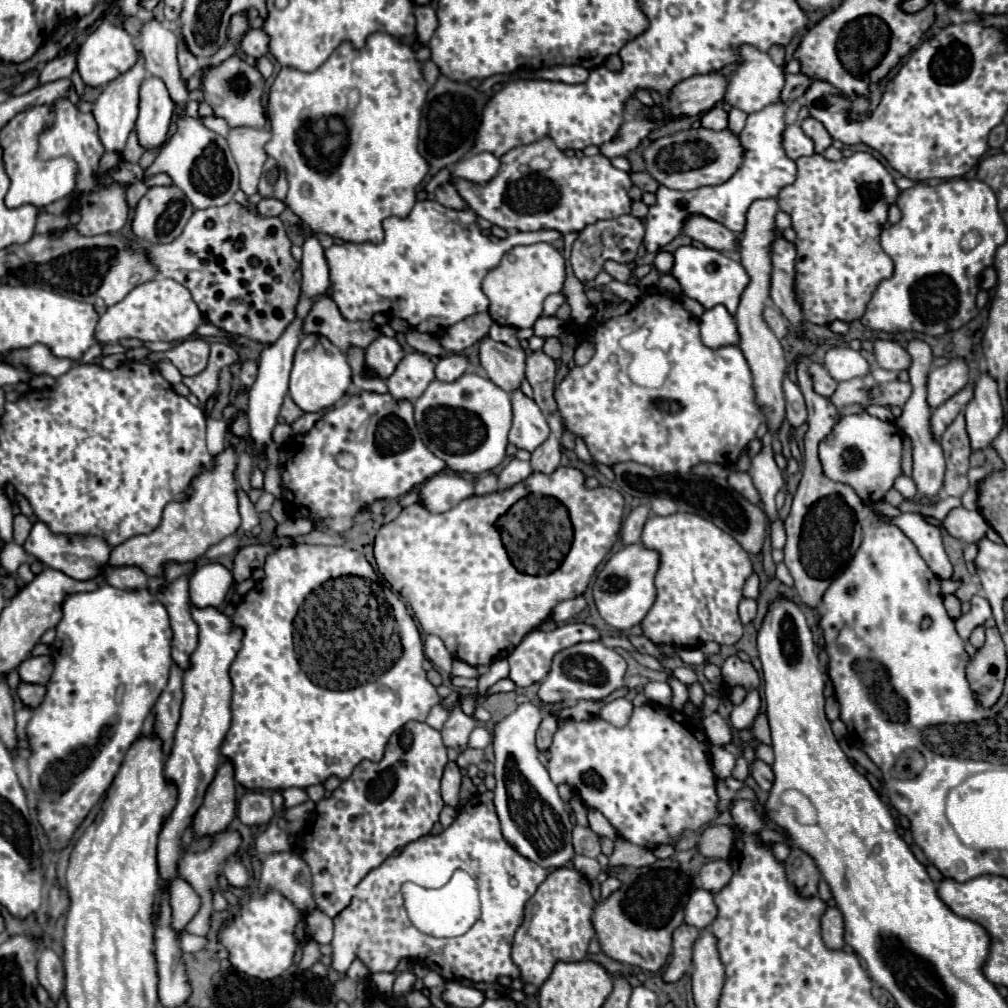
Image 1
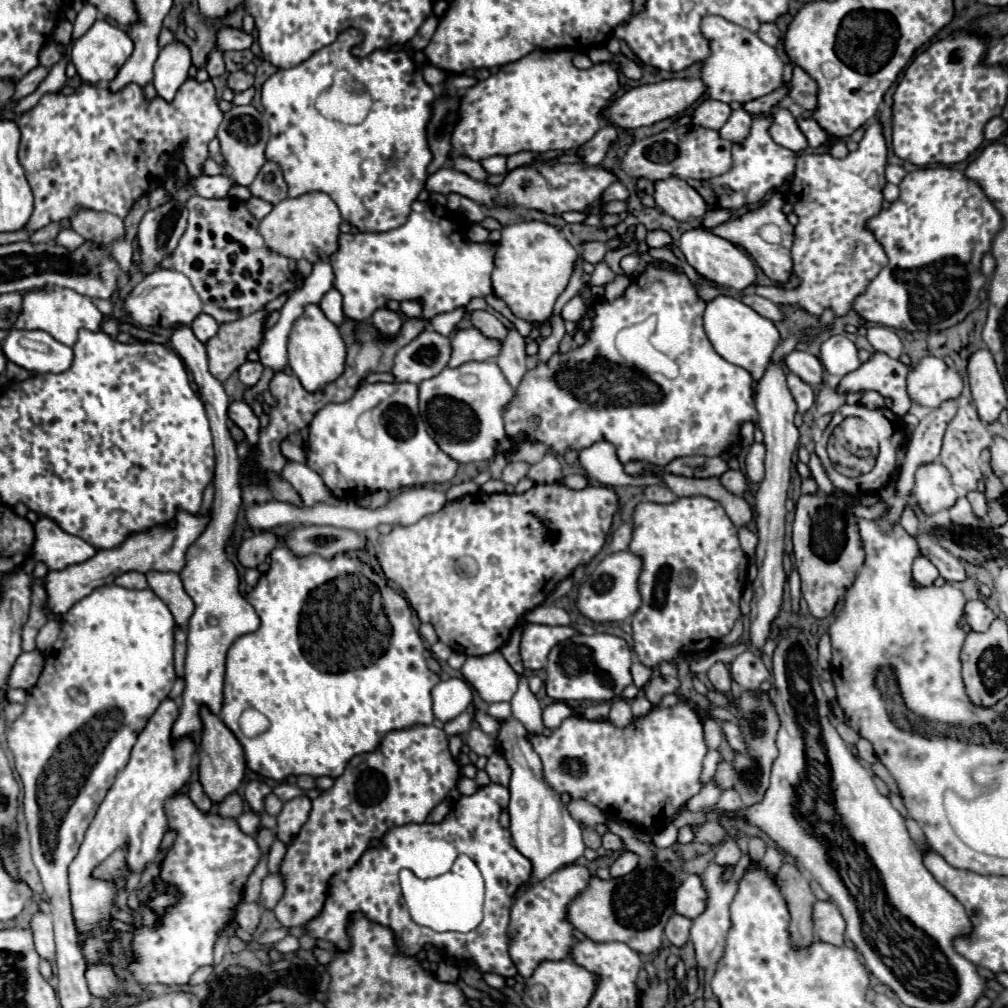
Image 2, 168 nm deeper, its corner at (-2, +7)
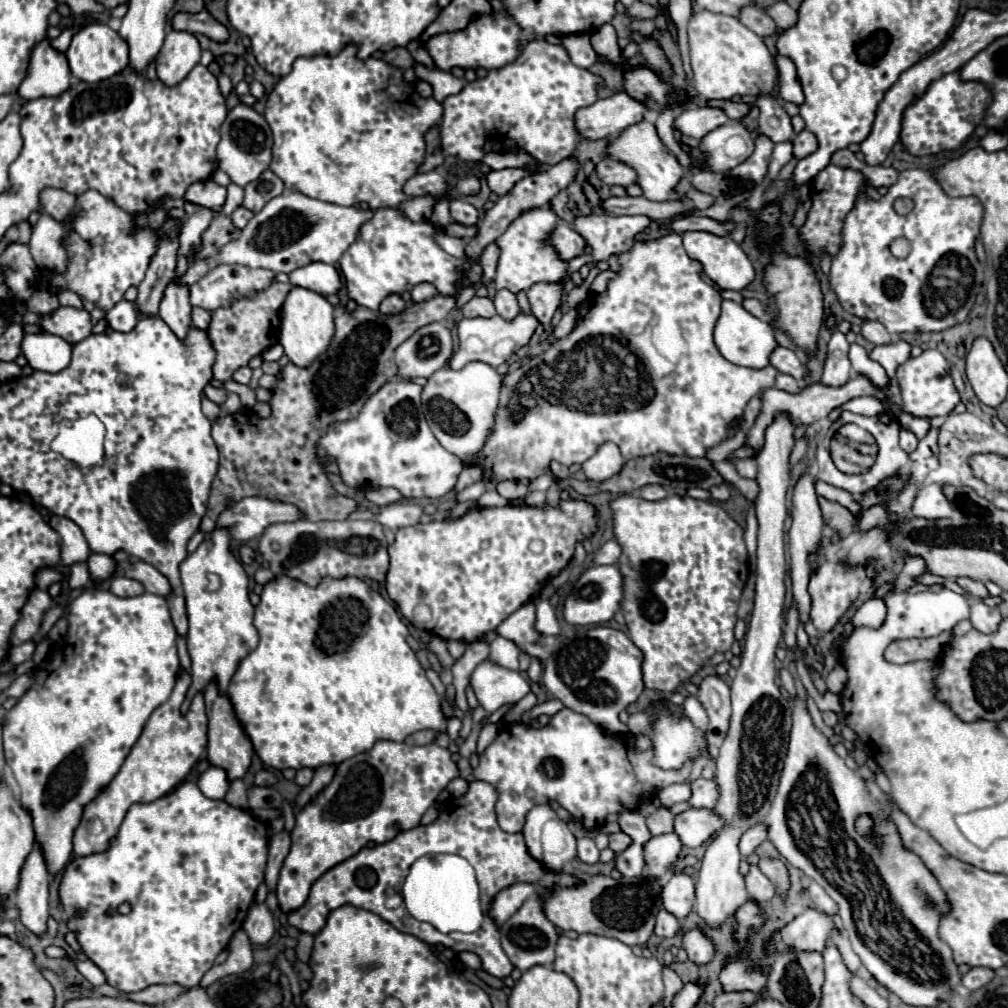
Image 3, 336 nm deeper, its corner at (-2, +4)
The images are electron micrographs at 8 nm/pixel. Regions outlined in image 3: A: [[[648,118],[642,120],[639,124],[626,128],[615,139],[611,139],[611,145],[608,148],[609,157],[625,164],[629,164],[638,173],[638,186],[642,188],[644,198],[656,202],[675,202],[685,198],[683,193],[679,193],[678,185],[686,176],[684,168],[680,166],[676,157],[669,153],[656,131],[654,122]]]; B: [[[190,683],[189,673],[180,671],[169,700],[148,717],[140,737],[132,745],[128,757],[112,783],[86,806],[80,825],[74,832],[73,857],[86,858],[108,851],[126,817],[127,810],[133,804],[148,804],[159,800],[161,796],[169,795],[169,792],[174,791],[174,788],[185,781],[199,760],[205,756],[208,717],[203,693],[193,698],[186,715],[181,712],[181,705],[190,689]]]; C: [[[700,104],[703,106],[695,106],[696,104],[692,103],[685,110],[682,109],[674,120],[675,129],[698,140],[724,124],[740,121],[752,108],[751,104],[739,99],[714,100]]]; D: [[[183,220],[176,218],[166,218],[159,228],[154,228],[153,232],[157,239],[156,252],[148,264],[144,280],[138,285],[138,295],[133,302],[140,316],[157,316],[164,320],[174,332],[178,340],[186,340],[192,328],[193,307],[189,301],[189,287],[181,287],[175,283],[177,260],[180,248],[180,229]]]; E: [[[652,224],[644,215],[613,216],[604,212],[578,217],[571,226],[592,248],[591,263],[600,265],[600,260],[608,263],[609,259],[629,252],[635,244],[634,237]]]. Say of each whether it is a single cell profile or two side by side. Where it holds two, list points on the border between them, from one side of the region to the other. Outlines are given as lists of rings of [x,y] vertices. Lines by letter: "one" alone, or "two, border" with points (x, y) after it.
A: one
B: one
C: two, border (705, 102), (720, 107), (730, 121)
D: two, border (173, 279), (163, 290), (158, 304), (157, 315)
E: one

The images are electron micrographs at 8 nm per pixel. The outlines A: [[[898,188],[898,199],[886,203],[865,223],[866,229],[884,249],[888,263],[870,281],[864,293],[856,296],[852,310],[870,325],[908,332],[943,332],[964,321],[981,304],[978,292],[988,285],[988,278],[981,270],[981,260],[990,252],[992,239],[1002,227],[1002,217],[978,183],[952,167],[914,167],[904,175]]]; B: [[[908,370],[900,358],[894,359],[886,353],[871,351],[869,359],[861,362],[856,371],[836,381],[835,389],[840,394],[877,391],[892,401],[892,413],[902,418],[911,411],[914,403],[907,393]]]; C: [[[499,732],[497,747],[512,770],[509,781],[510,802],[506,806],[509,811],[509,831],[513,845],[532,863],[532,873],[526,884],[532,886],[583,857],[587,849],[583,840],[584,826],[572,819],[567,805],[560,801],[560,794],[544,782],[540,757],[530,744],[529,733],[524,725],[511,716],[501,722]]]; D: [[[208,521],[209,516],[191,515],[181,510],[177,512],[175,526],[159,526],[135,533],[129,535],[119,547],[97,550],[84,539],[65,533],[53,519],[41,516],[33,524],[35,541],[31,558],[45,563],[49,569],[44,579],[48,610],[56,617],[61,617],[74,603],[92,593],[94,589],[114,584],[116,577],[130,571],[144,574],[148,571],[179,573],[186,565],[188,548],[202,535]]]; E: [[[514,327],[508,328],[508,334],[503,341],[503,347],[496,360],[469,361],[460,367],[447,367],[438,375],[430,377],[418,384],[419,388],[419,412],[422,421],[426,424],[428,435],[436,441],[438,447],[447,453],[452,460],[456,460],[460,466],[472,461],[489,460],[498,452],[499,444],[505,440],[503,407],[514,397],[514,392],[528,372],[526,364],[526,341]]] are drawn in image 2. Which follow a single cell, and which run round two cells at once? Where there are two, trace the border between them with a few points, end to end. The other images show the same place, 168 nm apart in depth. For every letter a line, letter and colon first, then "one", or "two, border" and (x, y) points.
A: one
B: one
C: one
D: two, border (97, 550), (86, 560), (70, 564), (59, 570), (49, 570)
E: two, border (495, 360), (505, 379), (515, 389)

